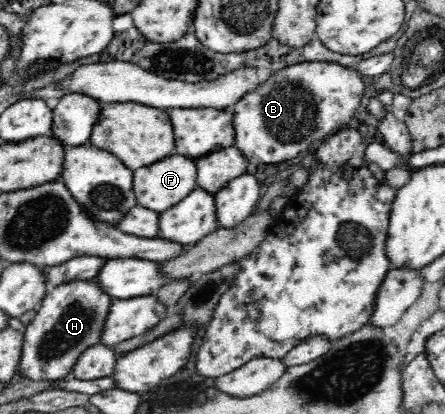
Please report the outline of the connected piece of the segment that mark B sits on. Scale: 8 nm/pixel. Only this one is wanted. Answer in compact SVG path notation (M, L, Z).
M303 61L301 64L279 69L266 82L254 88L254 92L244 94L234 105L234 145L241 148L252 165L274 165L294 159L301 152L310 152L322 138L338 132L340 127L352 120L364 98L365 77L356 68L344 67L334 62Z

